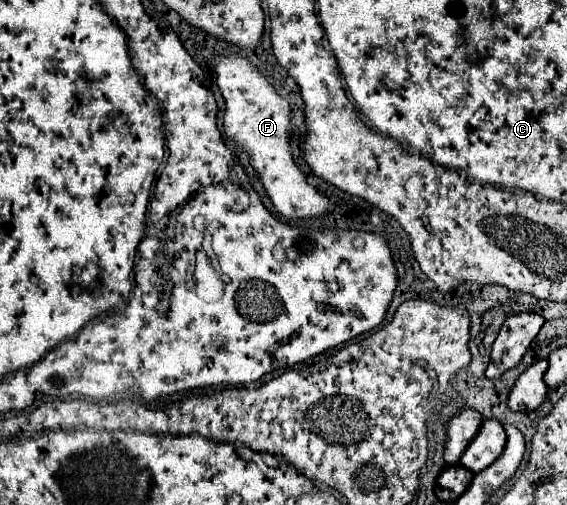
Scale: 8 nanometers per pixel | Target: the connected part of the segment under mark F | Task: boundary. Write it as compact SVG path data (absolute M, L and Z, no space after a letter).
M223 52L217 56L217 84L227 102L225 110L225 134L243 150L247 150L253 168L265 186L277 214L287 222L299 222L305 218L315 218L325 214L331 202L321 196L313 186L307 184L303 172L297 168L293 154L289 150L291 132L291 108L275 88L259 74L259 70L249 64L247 58L239 54Z

